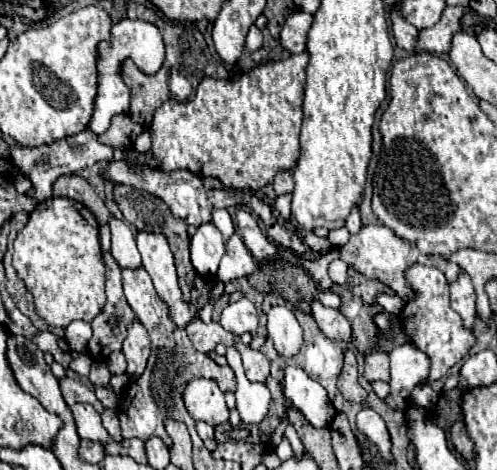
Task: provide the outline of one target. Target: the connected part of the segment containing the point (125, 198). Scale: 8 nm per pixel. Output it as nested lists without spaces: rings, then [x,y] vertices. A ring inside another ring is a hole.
[[[116,184],[116,186],[114,186],[114,200],[118,202],[118,206],[120,206],[124,218],[126,218],[128,222],[132,222],[138,230],[154,230],[154,232],[166,234],[166,238],[168,238],[168,242],[170,242],[170,248],[172,248],[172,252],[174,252],[174,258],[176,258],[176,268],[178,268],[178,272],[180,272],[178,276],[180,276],[180,278],[186,278],[188,272],[190,272],[186,224],[184,224],[180,218],[172,216],[172,212],[170,212],[170,208],[166,206],[166,202],[160,200],[160,198],[156,198],[156,196],[152,196],[152,194],[148,196],[146,192],[136,190],[136,188],[132,188],[132,186],[124,186],[124,184]]]

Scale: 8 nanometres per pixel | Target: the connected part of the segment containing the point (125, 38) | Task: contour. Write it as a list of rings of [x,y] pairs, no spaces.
[[[124,18],[118,24],[112,26],[110,30],[112,38],[110,40],[102,40],[98,44],[98,96],[96,96],[96,108],[94,108],[94,116],[90,120],[90,130],[94,130],[96,134],[102,134],[108,130],[110,126],[110,118],[114,114],[127,113],[130,107],[130,90],[124,84],[120,76],[120,64],[124,58],[134,60],[134,64],[146,72],[146,74],[156,74],[164,62],[164,42],[162,42],[162,34],[160,30],[144,20],[130,20]]]

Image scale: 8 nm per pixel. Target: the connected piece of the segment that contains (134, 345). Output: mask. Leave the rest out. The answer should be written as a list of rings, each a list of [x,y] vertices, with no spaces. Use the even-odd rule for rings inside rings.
[[[134,320],[128,326],[126,338],[124,338],[124,344],[122,344],[122,352],[124,352],[126,362],[128,362],[126,374],[130,376],[130,380],[136,380],[144,372],[148,356],[150,356],[148,332],[146,332],[146,328],[138,320]]]

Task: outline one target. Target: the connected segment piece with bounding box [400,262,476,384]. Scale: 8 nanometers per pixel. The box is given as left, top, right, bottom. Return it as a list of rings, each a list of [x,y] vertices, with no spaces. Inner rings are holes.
[[[414,262],[406,268],[404,276],[414,292],[414,298],[404,304],[400,320],[404,326],[404,334],[410,338],[410,342],[430,358],[430,374],[426,378],[426,384],[430,384],[442,378],[456,362],[460,362],[470,352],[470,348],[476,344],[476,336],[472,328],[466,328],[462,324],[460,314],[450,308],[450,284],[442,270]]]

